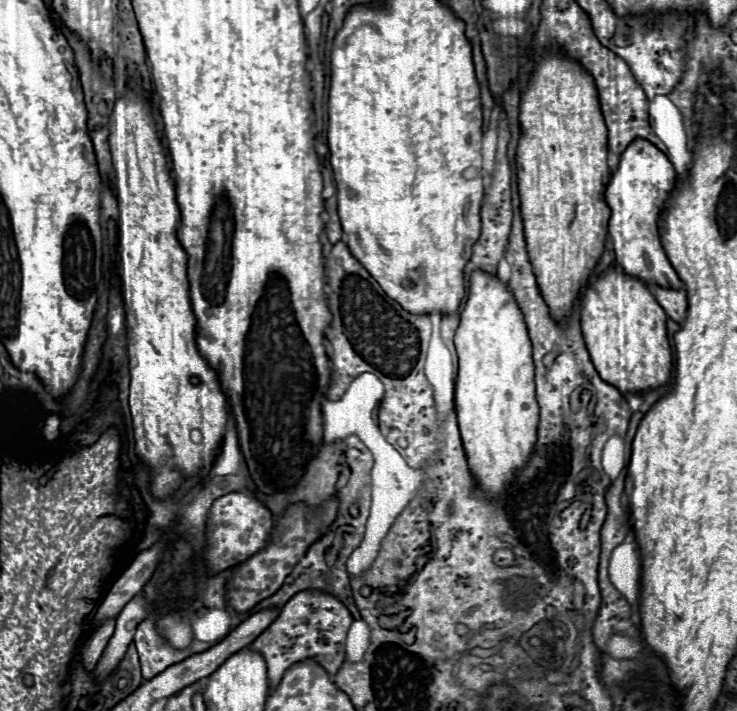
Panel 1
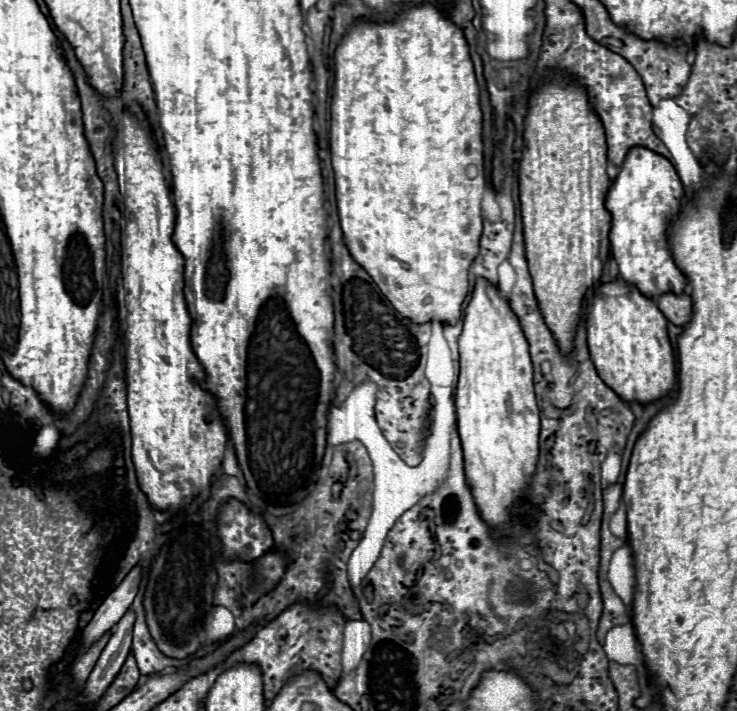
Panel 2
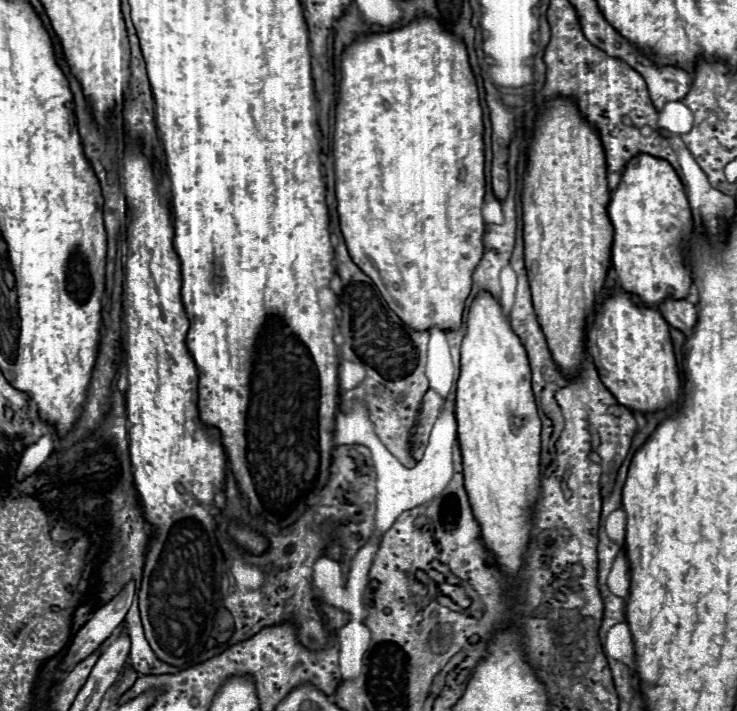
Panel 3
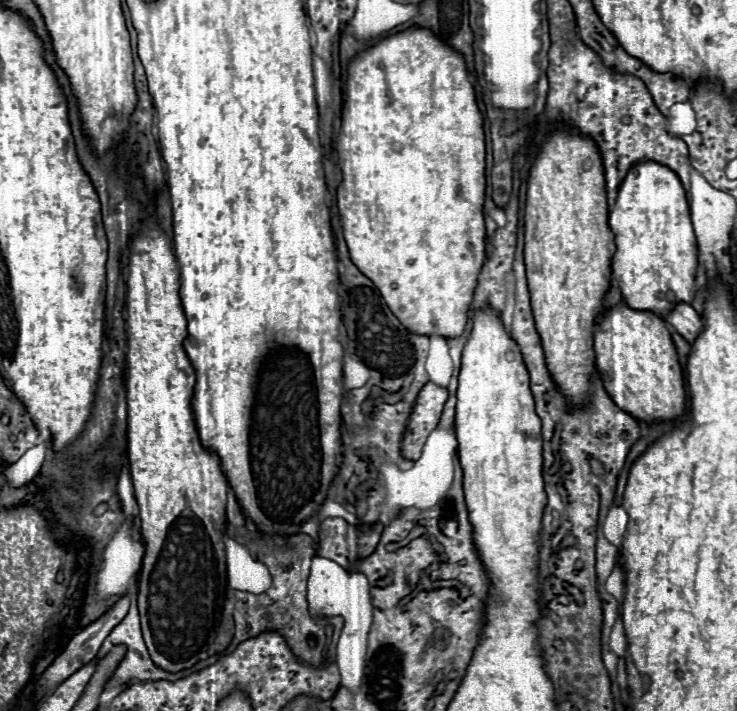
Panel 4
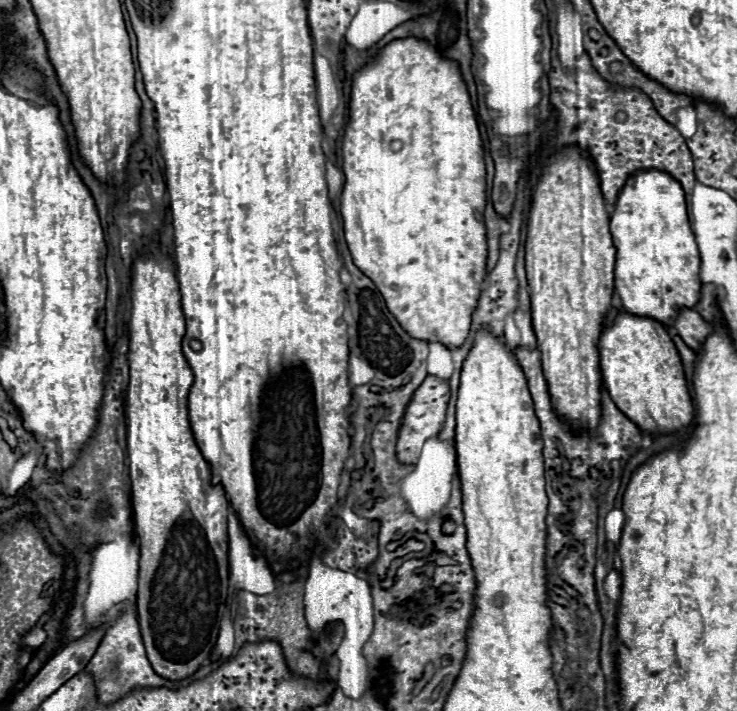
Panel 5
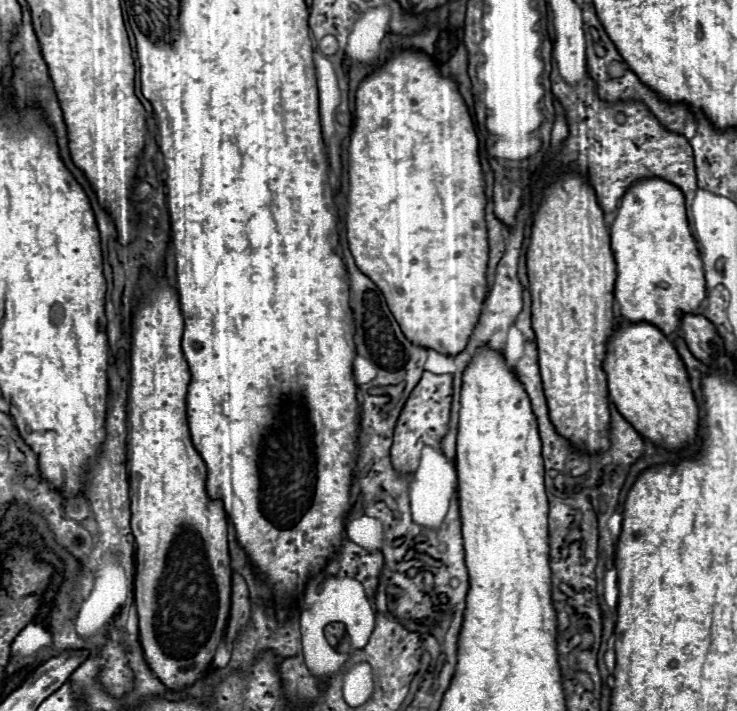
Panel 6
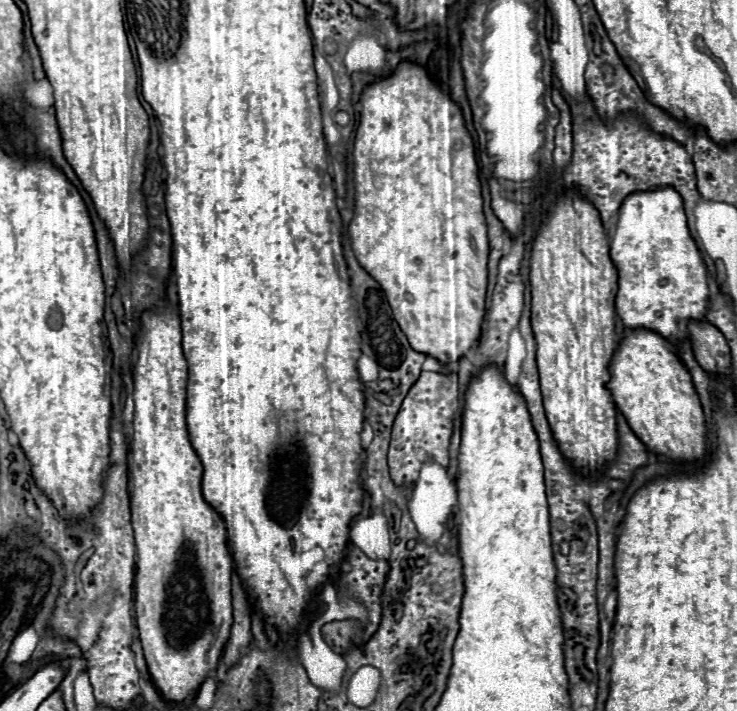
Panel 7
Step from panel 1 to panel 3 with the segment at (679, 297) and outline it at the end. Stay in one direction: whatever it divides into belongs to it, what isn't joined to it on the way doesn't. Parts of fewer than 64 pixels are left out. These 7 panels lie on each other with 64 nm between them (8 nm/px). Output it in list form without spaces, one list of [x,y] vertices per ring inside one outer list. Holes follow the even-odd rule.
[[[666,298],[658,310],[662,312],[662,316],[666,318],[666,322],[678,330],[682,330],[684,334],[690,334],[694,324],[696,324],[696,306],[688,300],[672,300]]]

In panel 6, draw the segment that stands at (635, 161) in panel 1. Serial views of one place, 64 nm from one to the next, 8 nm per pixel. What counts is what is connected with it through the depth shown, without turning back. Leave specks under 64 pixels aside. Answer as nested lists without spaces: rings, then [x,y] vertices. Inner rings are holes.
[[[664,178],[636,180],[622,196],[616,220],[610,226],[616,258],[616,300],[630,322],[650,322],[664,334],[676,332],[684,314],[696,312],[706,298],[700,252],[692,238],[684,194]]]

